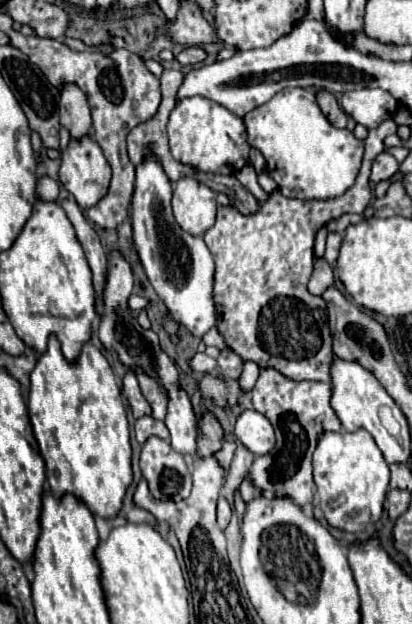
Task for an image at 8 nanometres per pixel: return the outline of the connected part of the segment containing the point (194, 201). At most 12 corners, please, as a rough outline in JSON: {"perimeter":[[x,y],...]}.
{"perimeter":[[195,178],[173,192],[177,224],[203,236],[215,222],[215,192]]}

